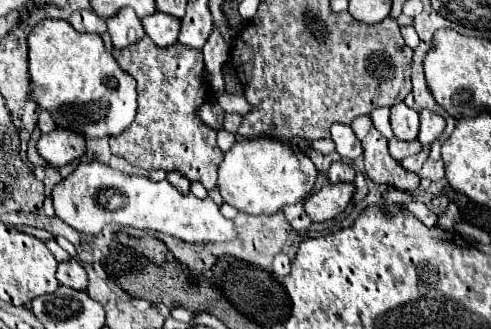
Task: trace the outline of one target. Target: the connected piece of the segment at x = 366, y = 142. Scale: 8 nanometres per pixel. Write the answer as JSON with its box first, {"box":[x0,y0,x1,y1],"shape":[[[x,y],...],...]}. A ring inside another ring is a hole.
{"box":[350,117,420,191],"shape":[[[370,117],[350,123],[354,135],[364,147],[364,169],[370,181],[390,185],[400,191],[416,191],[420,177],[394,161],[386,149],[386,137],[376,131]]]}

